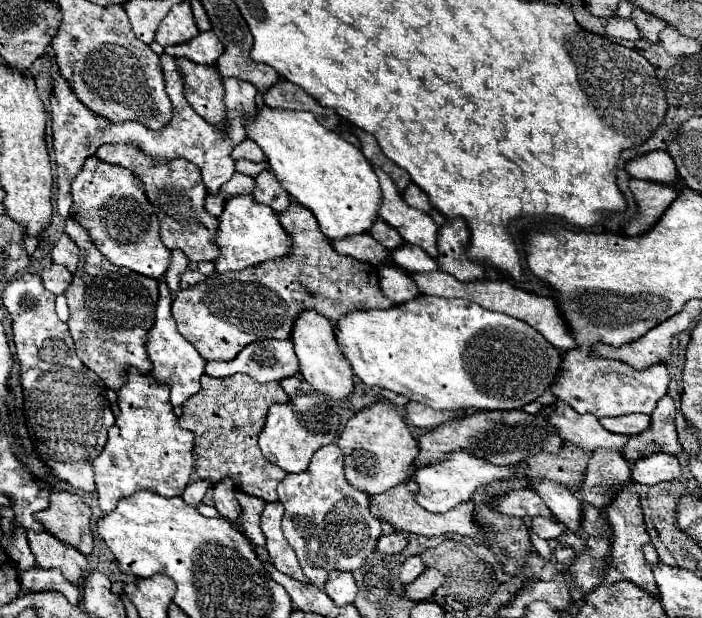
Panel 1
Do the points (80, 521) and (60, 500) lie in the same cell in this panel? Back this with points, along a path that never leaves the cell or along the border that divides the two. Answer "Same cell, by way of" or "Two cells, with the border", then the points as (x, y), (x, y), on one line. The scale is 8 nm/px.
Same cell, by way of (73, 511)

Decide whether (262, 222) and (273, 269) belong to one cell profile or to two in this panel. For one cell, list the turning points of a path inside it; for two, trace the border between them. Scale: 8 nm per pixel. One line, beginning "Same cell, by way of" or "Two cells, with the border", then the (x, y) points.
Two cells, with the border (216, 271), (228, 273), (245, 270), (250, 266), (257, 266), (262, 262), (286, 256), (292, 247), (292, 238), (282, 228), (279, 215)

